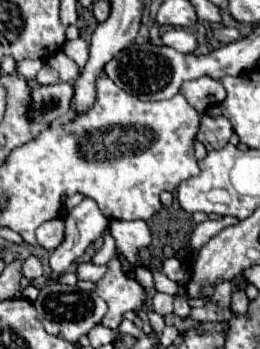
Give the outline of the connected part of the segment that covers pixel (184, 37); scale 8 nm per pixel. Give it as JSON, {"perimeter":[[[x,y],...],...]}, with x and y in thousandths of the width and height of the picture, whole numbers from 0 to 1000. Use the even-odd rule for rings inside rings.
{"perimeter":[[[658,83],[658,89],[627,95],[627,123],[642,135],[681,140],[688,152],[742,152],[742,140],[758,135],[758,112],[742,106],[742,95],[727,95],[712,83]]]}

